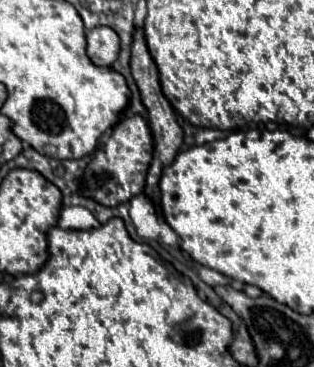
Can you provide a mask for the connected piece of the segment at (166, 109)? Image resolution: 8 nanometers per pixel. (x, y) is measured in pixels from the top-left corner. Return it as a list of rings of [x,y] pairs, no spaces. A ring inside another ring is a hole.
[[[137,29],[133,33],[133,49],[131,49],[131,75],[139,87],[139,93],[141,93],[141,99],[143,99],[143,105],[147,109],[147,121],[149,121],[149,127],[151,127],[151,135],[153,135],[153,141],[155,141],[155,155],[153,155],[153,161],[151,161],[151,167],[149,167],[149,173],[147,173],[147,185],[145,185],[145,193],[151,197],[151,201],[157,205],[159,203],[159,177],[161,177],[161,169],[165,165],[169,165],[181,143],[183,143],[183,131],[177,123],[177,115],[173,111],[173,107],[169,105],[169,101],[165,99],[165,95],[161,93],[161,85],[159,85],[159,73],[157,73],[157,65],[153,63],[149,51],[147,51],[147,45],[145,45],[145,37],[143,37],[143,31]]]

